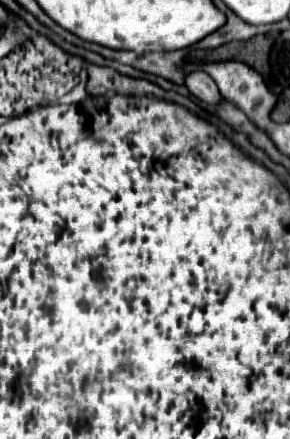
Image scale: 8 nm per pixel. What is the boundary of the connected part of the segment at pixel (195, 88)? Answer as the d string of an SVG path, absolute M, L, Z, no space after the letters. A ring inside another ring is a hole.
M203 71L197 73L189 73L185 77L185 85L187 89L203 103L207 105L219 105L221 103L221 93L217 91L217 85L213 83L213 79L209 79L209 75L205 75Z

